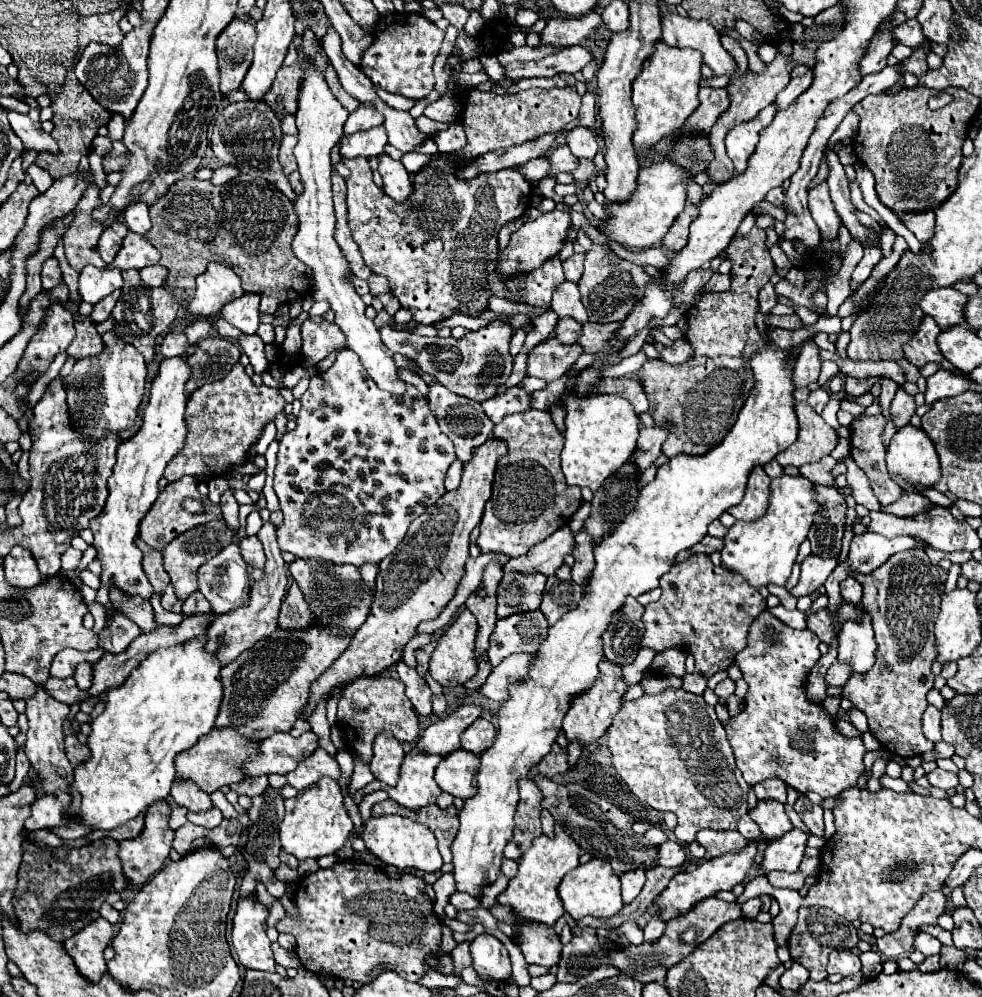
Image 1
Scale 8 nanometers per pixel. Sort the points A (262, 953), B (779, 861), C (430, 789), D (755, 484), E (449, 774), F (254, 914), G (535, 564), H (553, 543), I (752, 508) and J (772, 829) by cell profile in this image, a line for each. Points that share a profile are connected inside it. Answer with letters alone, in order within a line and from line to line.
A F
B
C
D I
E
G H
J

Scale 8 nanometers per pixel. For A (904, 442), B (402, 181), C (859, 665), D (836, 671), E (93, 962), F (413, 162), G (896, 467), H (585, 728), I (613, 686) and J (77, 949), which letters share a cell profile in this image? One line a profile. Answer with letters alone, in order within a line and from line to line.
A G
B
C
D
E J
F
H I

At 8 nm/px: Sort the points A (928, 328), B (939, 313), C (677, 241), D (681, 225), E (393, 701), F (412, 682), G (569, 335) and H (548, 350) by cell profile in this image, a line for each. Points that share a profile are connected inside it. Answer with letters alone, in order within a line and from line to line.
A
B
C D
E
F
G
H

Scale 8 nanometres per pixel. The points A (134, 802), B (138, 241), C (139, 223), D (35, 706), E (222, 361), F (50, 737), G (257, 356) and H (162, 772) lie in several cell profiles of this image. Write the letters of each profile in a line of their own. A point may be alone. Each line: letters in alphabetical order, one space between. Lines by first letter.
A H
B
C
D F
E
G

